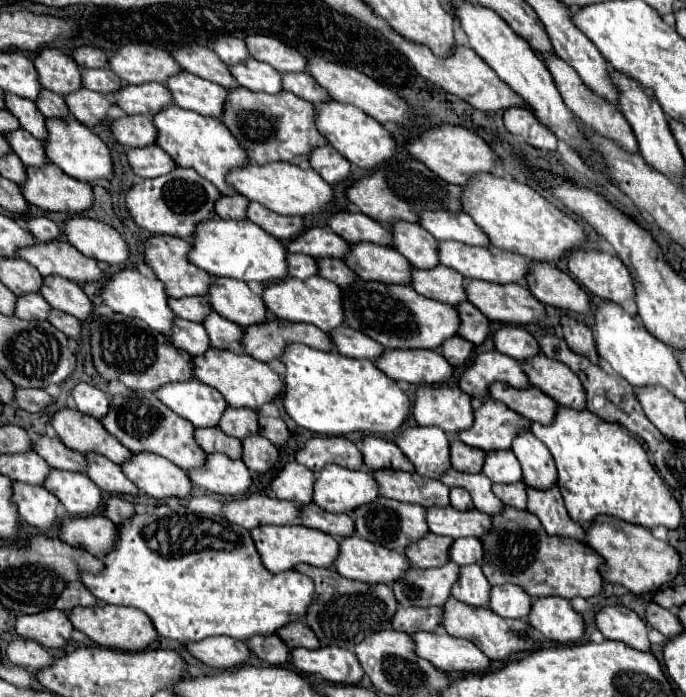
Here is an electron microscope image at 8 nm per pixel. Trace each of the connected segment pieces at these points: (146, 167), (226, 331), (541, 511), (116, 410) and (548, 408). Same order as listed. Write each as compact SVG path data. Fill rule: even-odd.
M159 145L127 149L127 161L139 177L159 177L175 167L173 159Z
M211 311L205 321L203 321L203 327L209 335L209 341L213 347L217 349L227 349L229 343L233 341L239 341L241 339L241 333L243 333L243 327L223 319L221 315L217 315L215 311Z
M557 485L551 489L531 489L527 487L527 511L539 517L541 525L549 535L563 535L583 541L585 529L581 523L573 521L561 501L561 493Z
M135 391L135 393L125 395L125 397L121 397L121 395L111 397L109 411L101 419L101 423L131 453L151 451L155 455L169 459L171 463L179 465L185 471L199 465L201 461L205 461L205 451L201 451L201 447L193 441L193 429L195 427L189 425L189 421L185 421L183 417L177 417L177 413L173 413L165 405L161 405L161 401L157 401L155 393Z
M491 383L489 397L505 403L509 409L513 409L531 423L537 421L547 425L553 421L553 415L557 413L557 403L533 385L527 385L525 389L517 389L505 383Z

